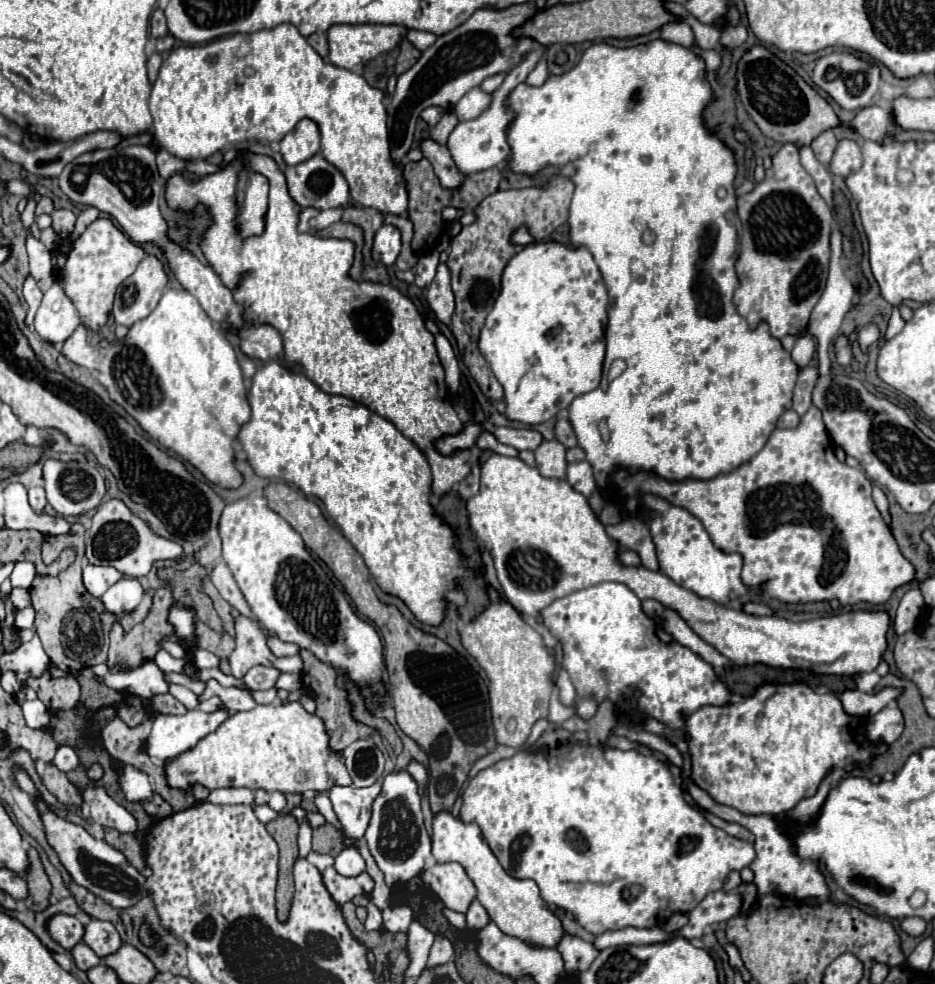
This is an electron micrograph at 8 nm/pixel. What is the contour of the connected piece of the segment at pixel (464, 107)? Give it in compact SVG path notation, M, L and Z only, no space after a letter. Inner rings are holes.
M474 88L474 90L470 90L468 94L464 94L458 100L458 104L454 108L454 114L458 116L460 122L474 120L474 118L478 118L490 106L490 100L492 100L490 94L482 92L480 88Z

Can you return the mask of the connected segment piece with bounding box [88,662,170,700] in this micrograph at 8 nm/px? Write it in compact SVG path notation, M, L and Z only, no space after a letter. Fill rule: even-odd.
M146 662L146 666L140 666L138 670L132 670L126 674L106 674L104 664L96 664L96 666L88 666L88 668L94 674L102 676L104 684L108 688L114 688L118 692L136 694L144 700L152 700L158 694L166 694L168 686L170 686L164 672L154 662Z

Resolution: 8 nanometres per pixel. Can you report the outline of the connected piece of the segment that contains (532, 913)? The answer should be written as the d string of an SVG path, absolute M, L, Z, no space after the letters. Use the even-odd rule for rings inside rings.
M440 810L432 818L432 856L436 862L458 862L474 882L478 900L490 914L492 922L506 934L516 936L528 944L540 948L554 948L564 936L560 920L548 910L540 898L540 890L534 880L518 880L504 872L498 858L482 838L480 826L474 822L462 822L450 810Z

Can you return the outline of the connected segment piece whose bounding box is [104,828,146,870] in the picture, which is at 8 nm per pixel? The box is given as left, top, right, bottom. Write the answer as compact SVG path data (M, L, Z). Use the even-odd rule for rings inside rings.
M106 828L106 830L104 830L104 840L106 840L112 848L120 850L136 870L146 868L142 844L136 840L134 834L120 834L120 832L114 830L114 828Z

